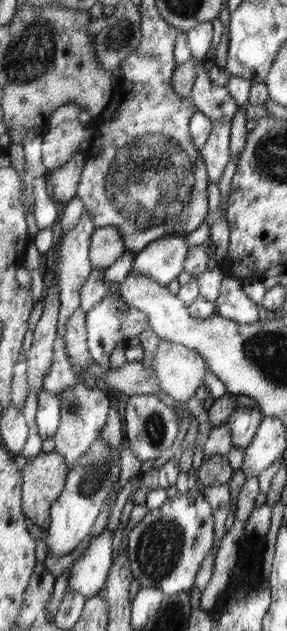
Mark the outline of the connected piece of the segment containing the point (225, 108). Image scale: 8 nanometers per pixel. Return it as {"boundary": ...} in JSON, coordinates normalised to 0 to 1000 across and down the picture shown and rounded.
{"boundary":[[[718,92],[686,95],[686,120],[659,157],[686,170],[686,176],[718,182],[742,198],[753,193],[794,193],[815,187],[833,168],[787,138],[739,130],[725,114],[711,113],[714,95]]]}

